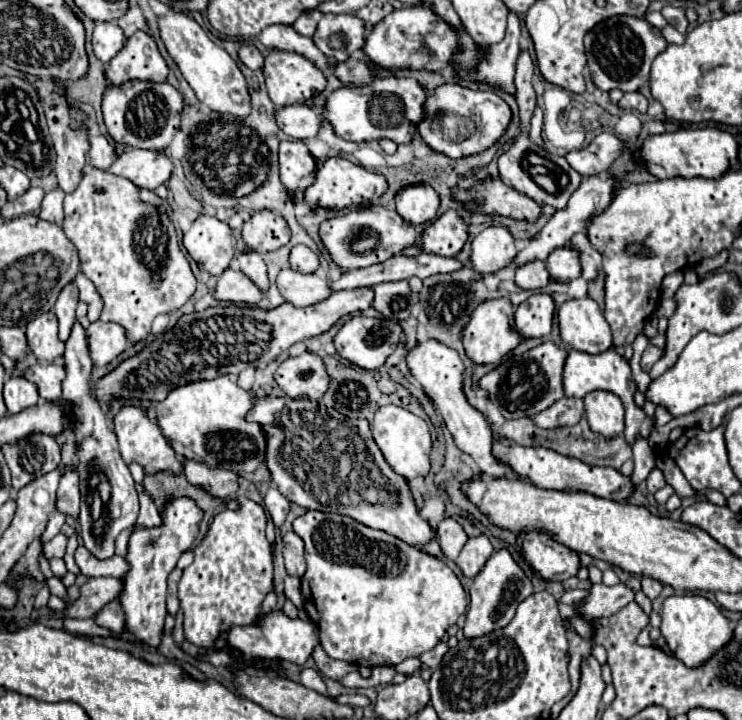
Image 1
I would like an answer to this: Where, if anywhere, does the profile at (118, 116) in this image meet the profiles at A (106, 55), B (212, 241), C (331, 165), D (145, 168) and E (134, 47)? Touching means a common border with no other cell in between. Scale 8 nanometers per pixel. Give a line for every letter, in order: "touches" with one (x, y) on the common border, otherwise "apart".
A: apart
B: apart
C: apart
D: touches (145, 148)
E: touches (137, 79)

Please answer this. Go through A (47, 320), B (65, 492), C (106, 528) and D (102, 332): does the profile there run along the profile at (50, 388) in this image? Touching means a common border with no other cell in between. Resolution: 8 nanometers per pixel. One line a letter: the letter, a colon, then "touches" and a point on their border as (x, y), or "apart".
A: touches (48, 362)
B: apart
C: touches (64, 379)
D: apart

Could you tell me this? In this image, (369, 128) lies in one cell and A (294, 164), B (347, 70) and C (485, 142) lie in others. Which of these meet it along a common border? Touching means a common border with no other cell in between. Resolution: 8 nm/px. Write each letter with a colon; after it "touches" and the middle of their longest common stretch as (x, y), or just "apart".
A: apart
B: touches (366, 84)
C: touches (424, 115)

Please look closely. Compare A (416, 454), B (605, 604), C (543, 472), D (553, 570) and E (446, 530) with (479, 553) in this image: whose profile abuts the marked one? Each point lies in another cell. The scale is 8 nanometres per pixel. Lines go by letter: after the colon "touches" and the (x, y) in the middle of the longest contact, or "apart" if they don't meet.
A: apart
B: apart
C: apart
D: apart
E: touches (460, 549)

